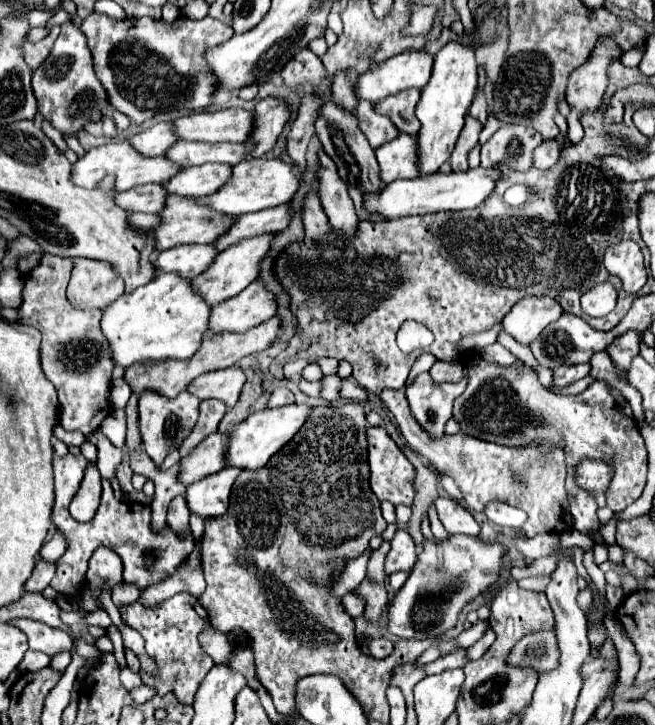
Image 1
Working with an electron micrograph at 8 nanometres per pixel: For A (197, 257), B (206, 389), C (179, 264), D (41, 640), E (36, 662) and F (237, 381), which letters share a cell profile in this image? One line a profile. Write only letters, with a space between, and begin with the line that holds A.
A C
B F
D
E

